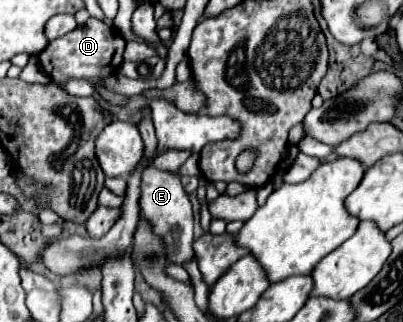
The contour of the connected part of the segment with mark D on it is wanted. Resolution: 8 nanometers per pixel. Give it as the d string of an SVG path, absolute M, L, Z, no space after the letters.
M89 18L83 26L77 26L69 34L53 40L41 54L39 62L43 70L53 78L53 82L65 82L69 78L89 78L95 80L97 76L115 74L119 64L123 62L123 50L125 50L125 38L111 30L103 20Z

